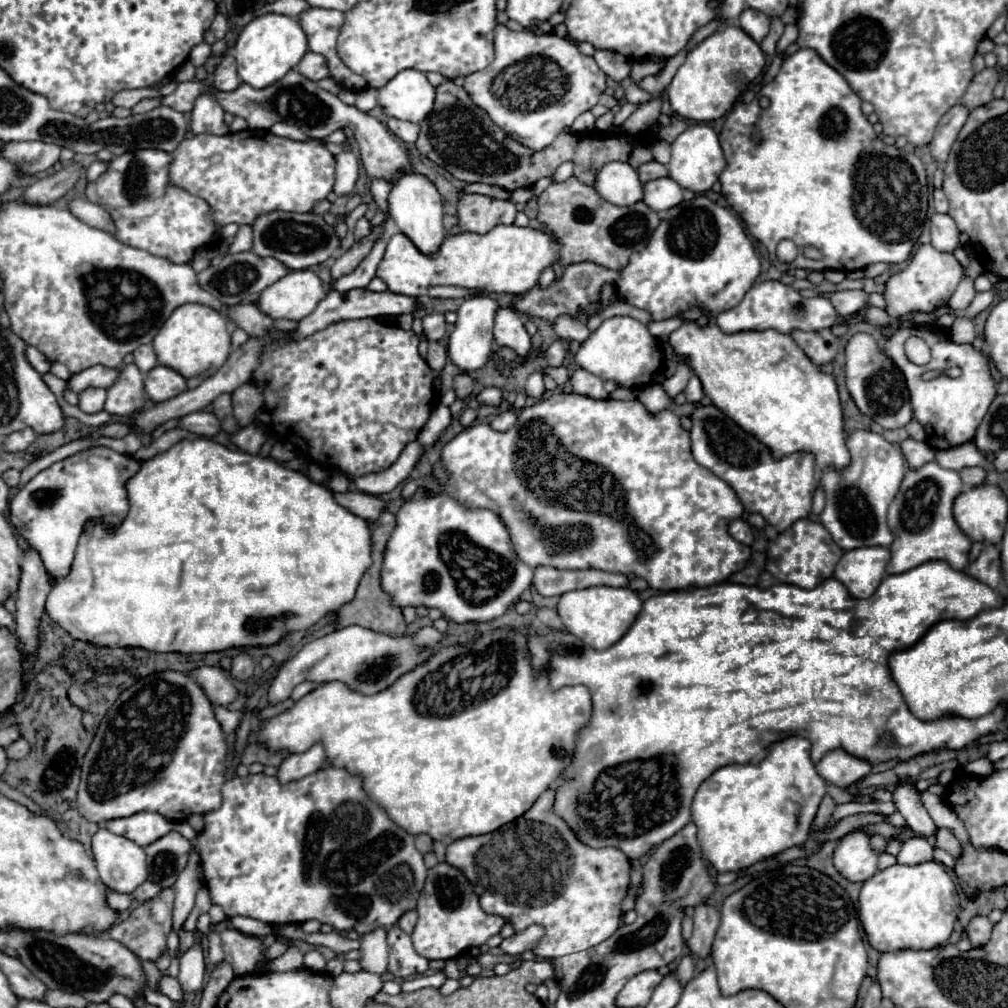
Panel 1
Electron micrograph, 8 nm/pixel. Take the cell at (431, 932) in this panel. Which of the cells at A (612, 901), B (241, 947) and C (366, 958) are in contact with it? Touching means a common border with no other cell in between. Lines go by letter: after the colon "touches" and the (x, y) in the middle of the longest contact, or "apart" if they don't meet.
A: touches (475, 891)
B: apart
C: apart

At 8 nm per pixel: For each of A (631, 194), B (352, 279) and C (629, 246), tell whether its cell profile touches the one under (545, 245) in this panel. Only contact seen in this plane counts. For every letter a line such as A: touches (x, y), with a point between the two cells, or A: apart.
A: apart
B: touches (382, 256)
C: touches (557, 243)

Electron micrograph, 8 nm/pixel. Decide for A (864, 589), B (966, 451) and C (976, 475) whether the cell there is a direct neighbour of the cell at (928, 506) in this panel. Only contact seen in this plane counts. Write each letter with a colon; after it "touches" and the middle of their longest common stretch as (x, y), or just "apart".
A: touches (888, 560)
B: touches (945, 467)
C: touches (962, 480)

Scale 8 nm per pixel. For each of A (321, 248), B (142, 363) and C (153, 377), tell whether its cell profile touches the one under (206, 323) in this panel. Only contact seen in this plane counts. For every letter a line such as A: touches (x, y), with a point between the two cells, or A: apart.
A: apart
B: touches (155, 354)
C: touches (173, 369)

